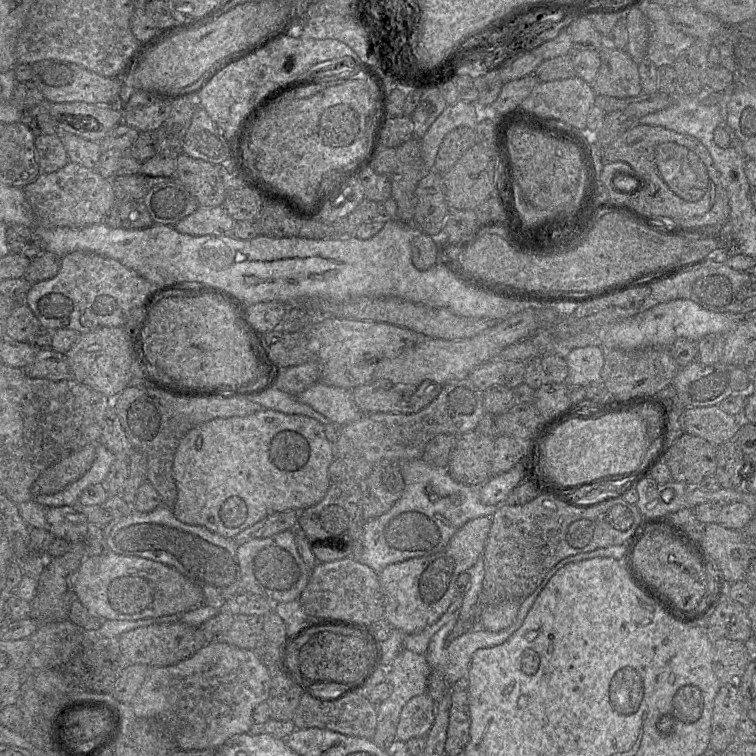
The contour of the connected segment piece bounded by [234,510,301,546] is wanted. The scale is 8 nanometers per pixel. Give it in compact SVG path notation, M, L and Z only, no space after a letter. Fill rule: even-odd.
M286 510L269 515L236 535L234 540L240 546L253 539L267 538L286 530L294 530L298 526L300 512L298 510Z

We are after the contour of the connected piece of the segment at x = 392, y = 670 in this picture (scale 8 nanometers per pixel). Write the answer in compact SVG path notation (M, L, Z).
M402 648L387 668L386 680L393 686L393 692L377 706L379 721L388 719L397 726L406 703L415 696L427 693L430 672L425 655Z

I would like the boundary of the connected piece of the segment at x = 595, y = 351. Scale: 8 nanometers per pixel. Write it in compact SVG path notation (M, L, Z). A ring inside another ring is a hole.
M585 346L564 353L568 365L566 382L569 385L587 386L591 382L601 380L604 365L602 348Z

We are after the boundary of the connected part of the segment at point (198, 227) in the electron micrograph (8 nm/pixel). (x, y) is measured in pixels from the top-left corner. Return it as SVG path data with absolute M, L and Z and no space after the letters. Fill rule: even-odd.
M222 206L200 207L176 226L179 232L192 236L225 235L234 236L235 220Z

